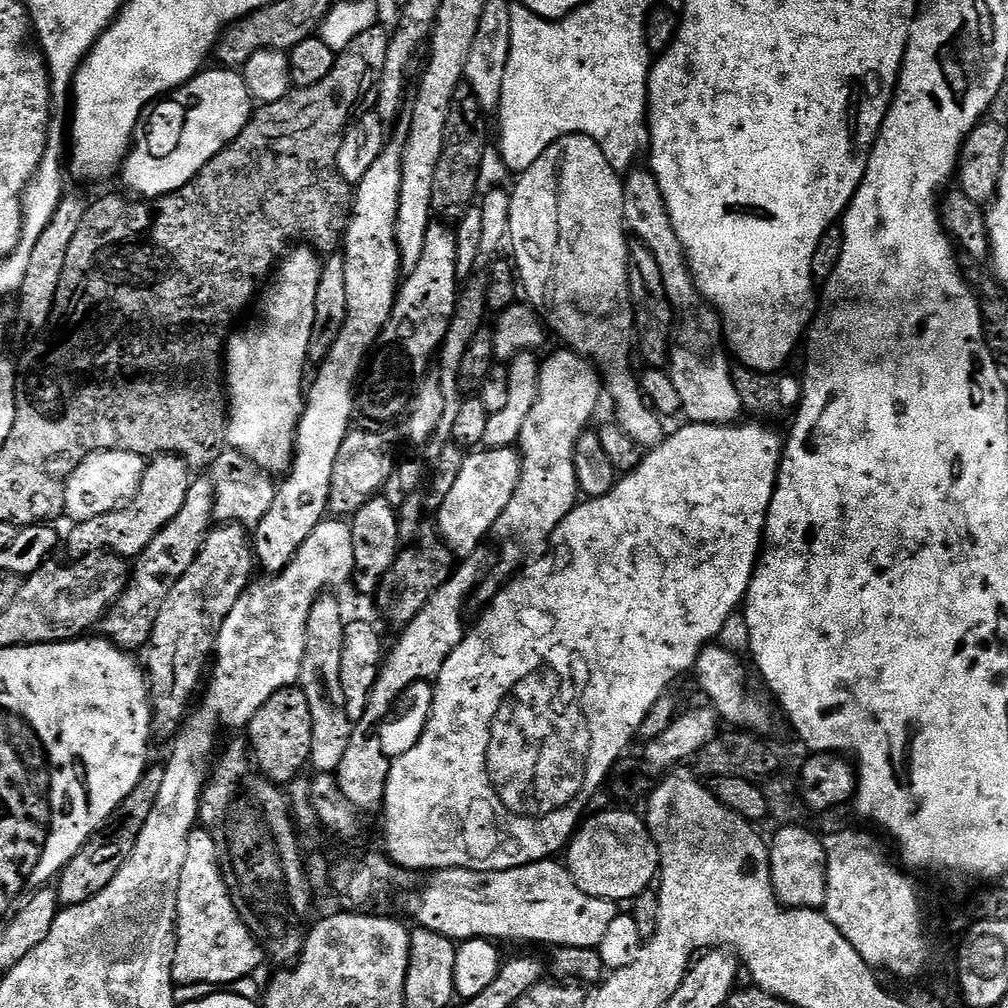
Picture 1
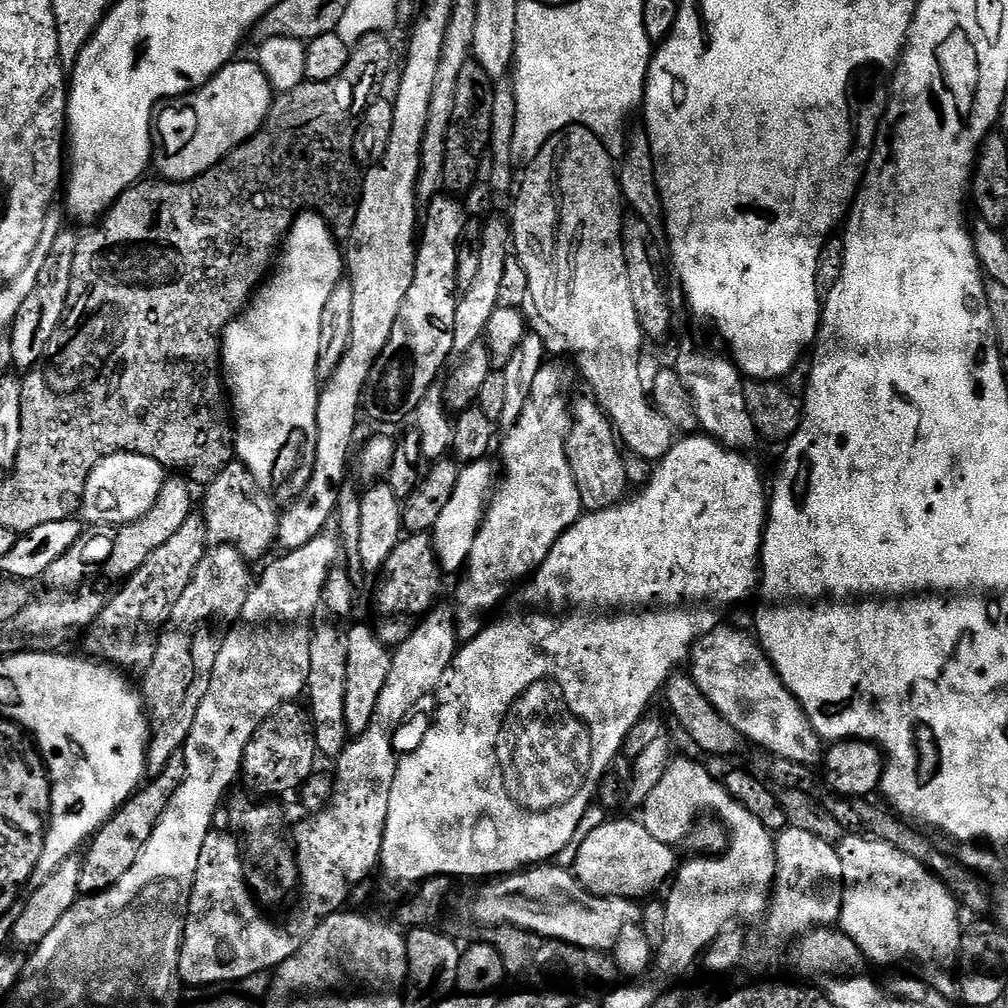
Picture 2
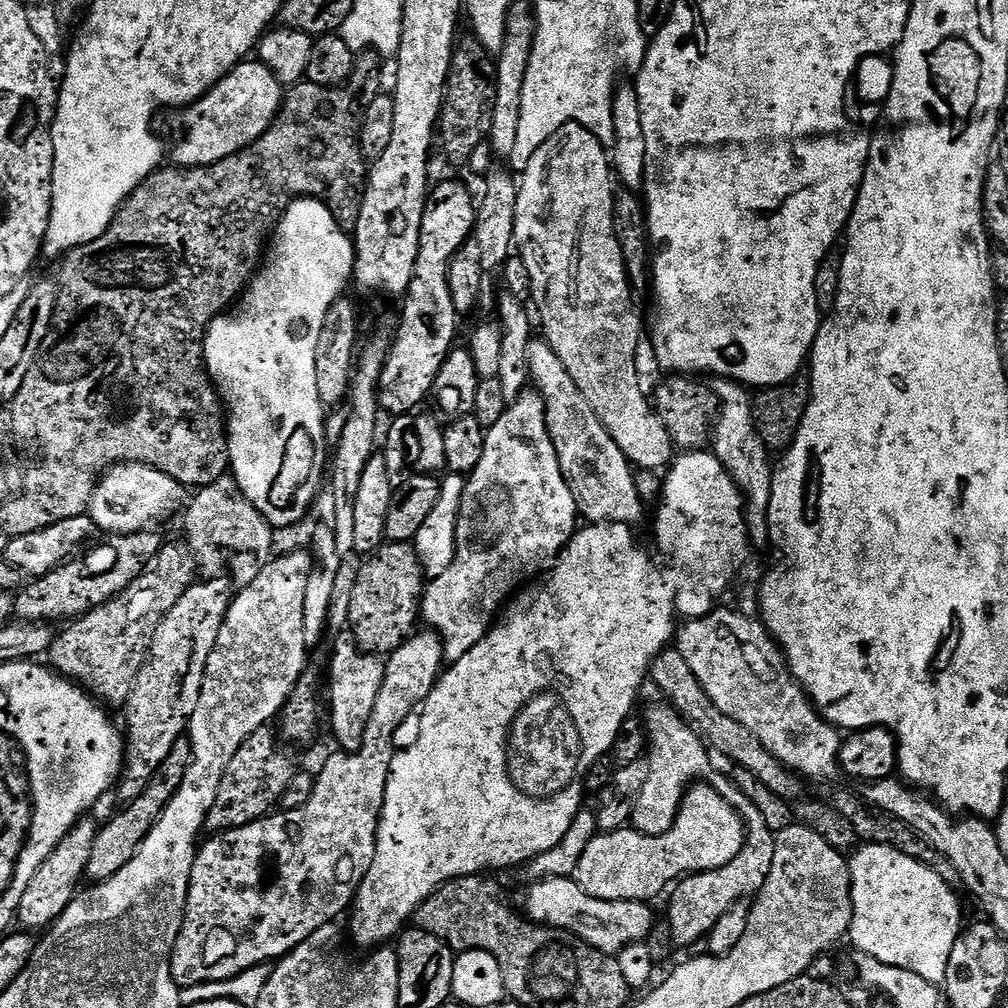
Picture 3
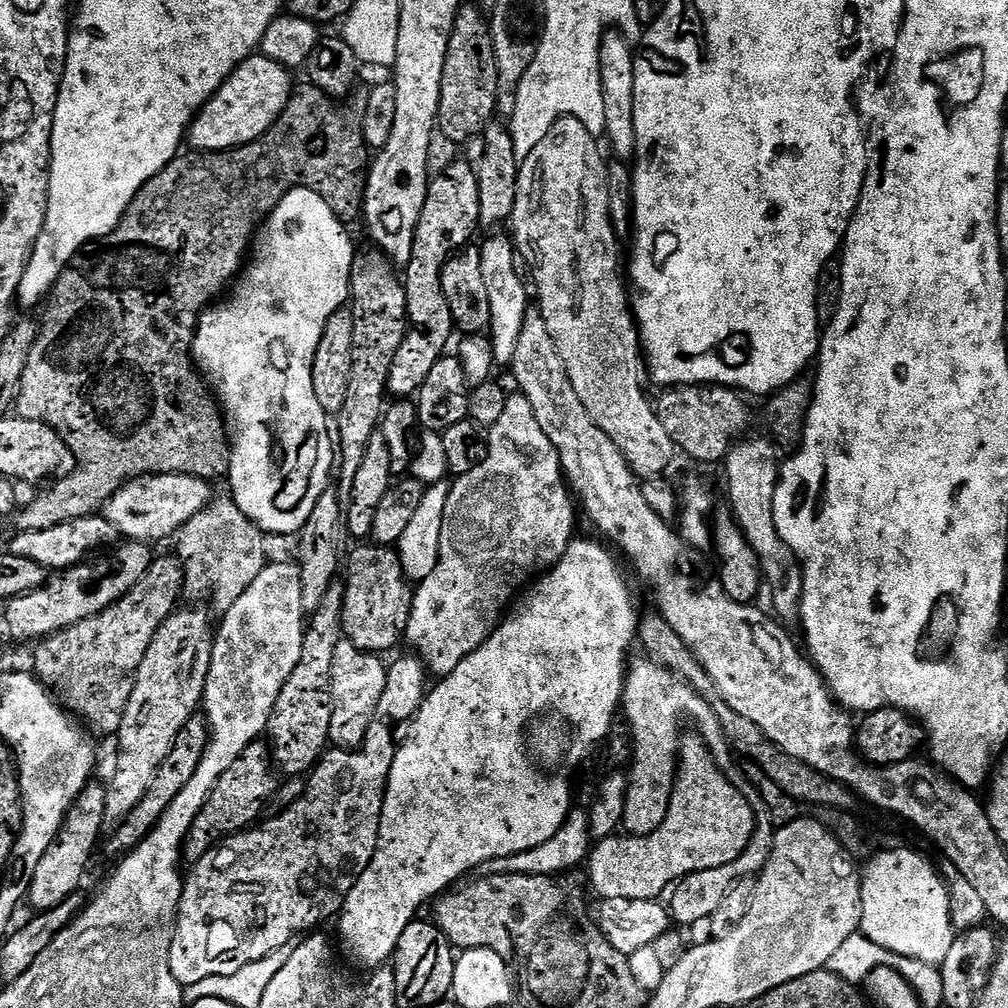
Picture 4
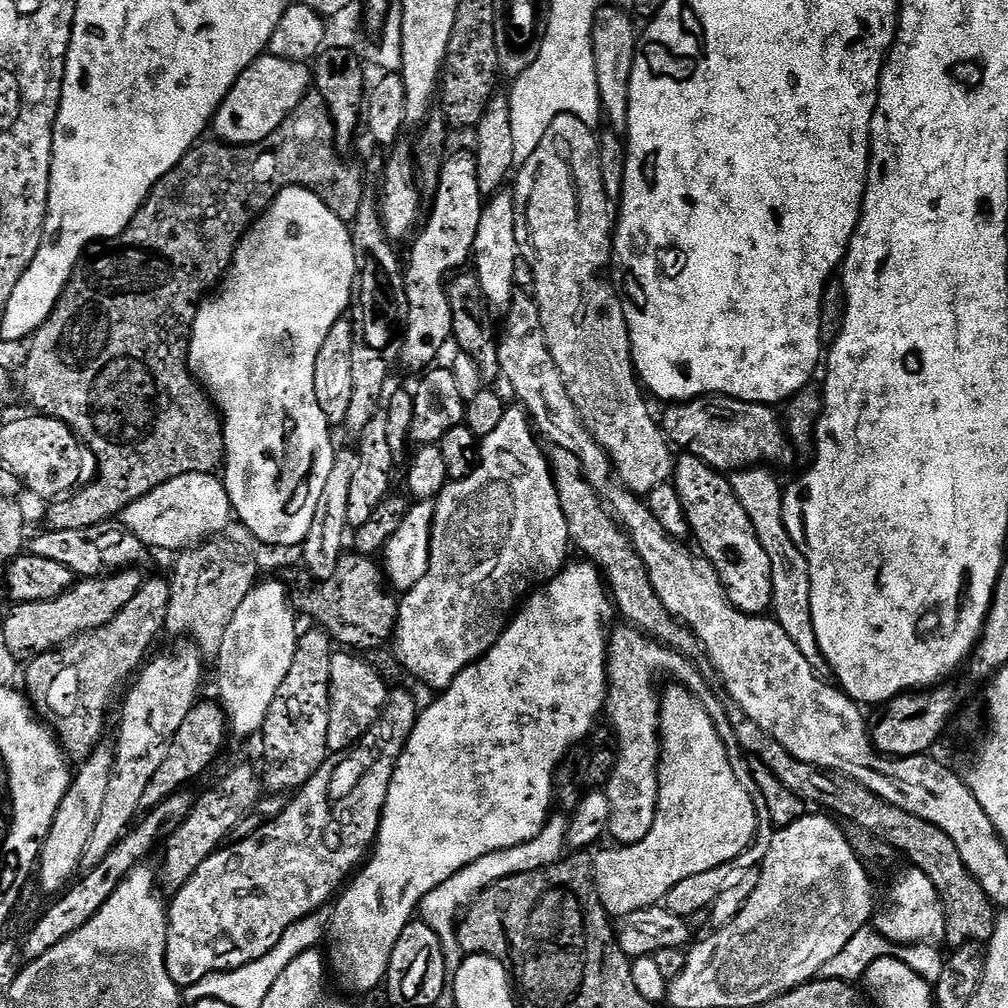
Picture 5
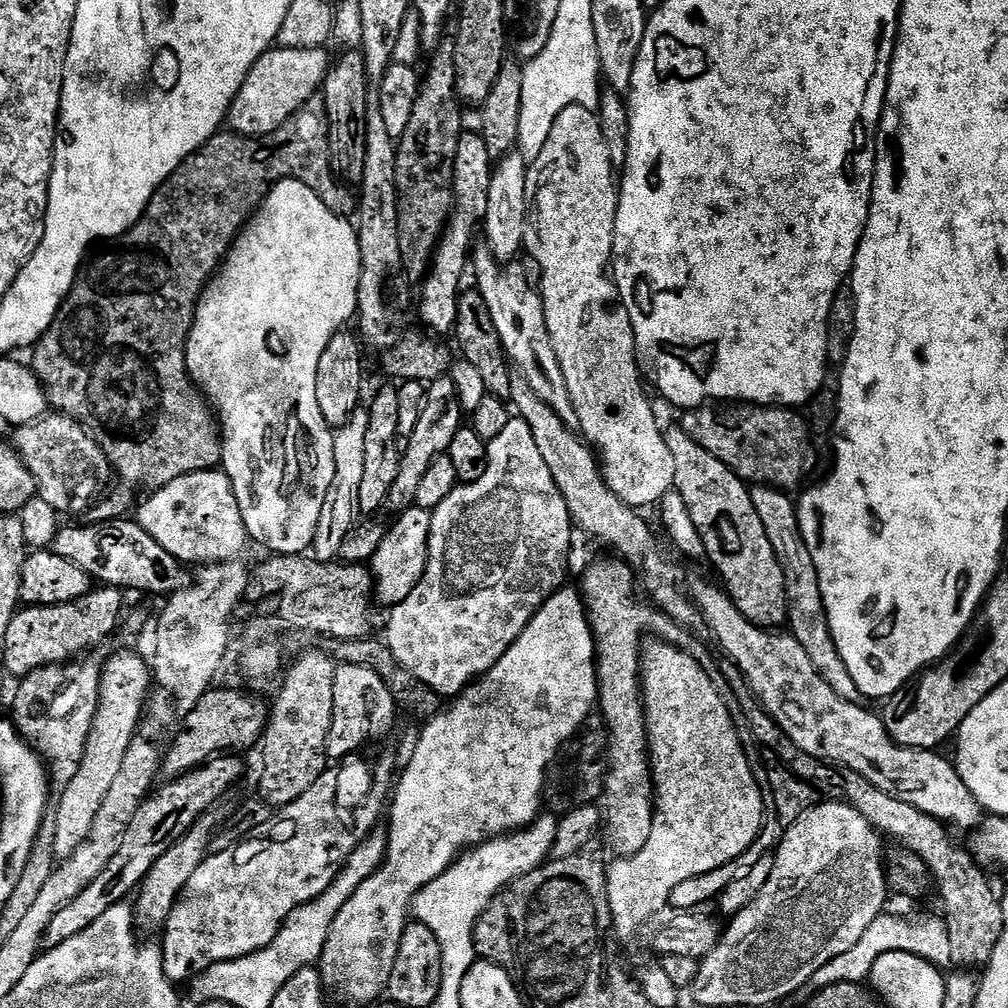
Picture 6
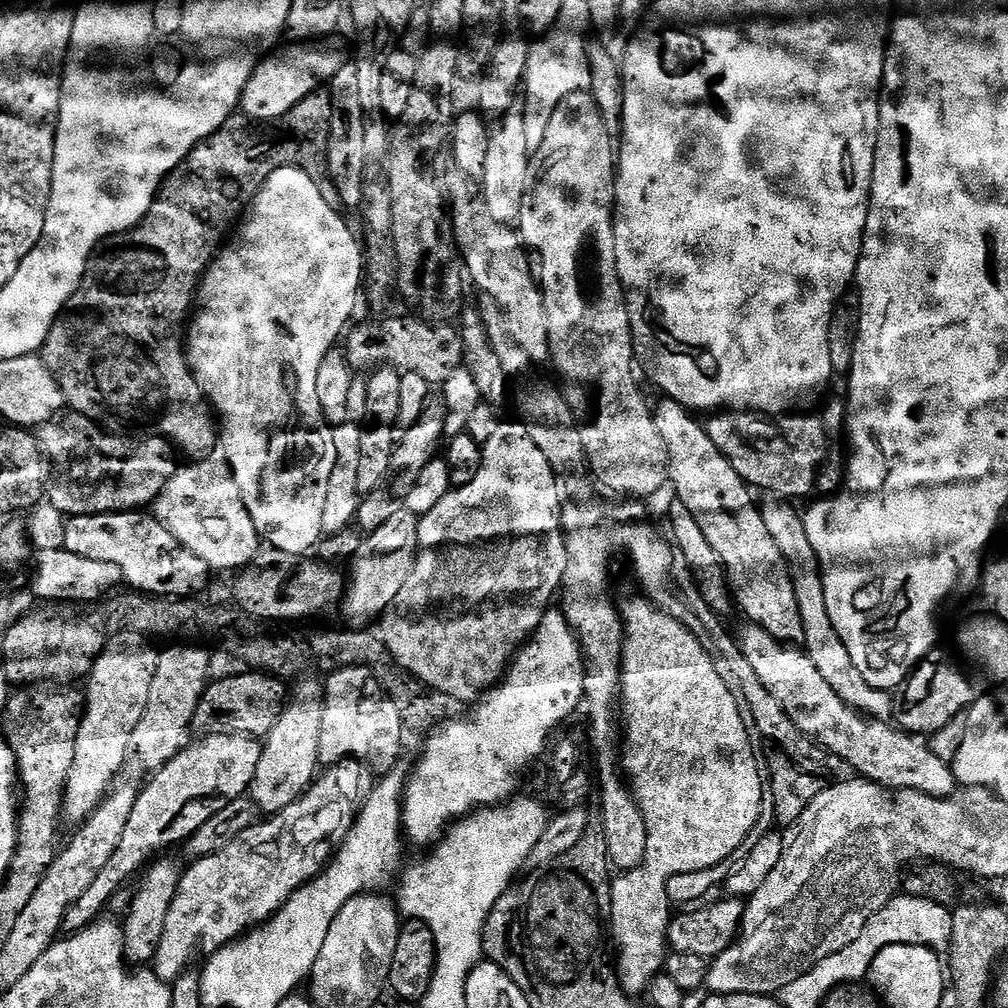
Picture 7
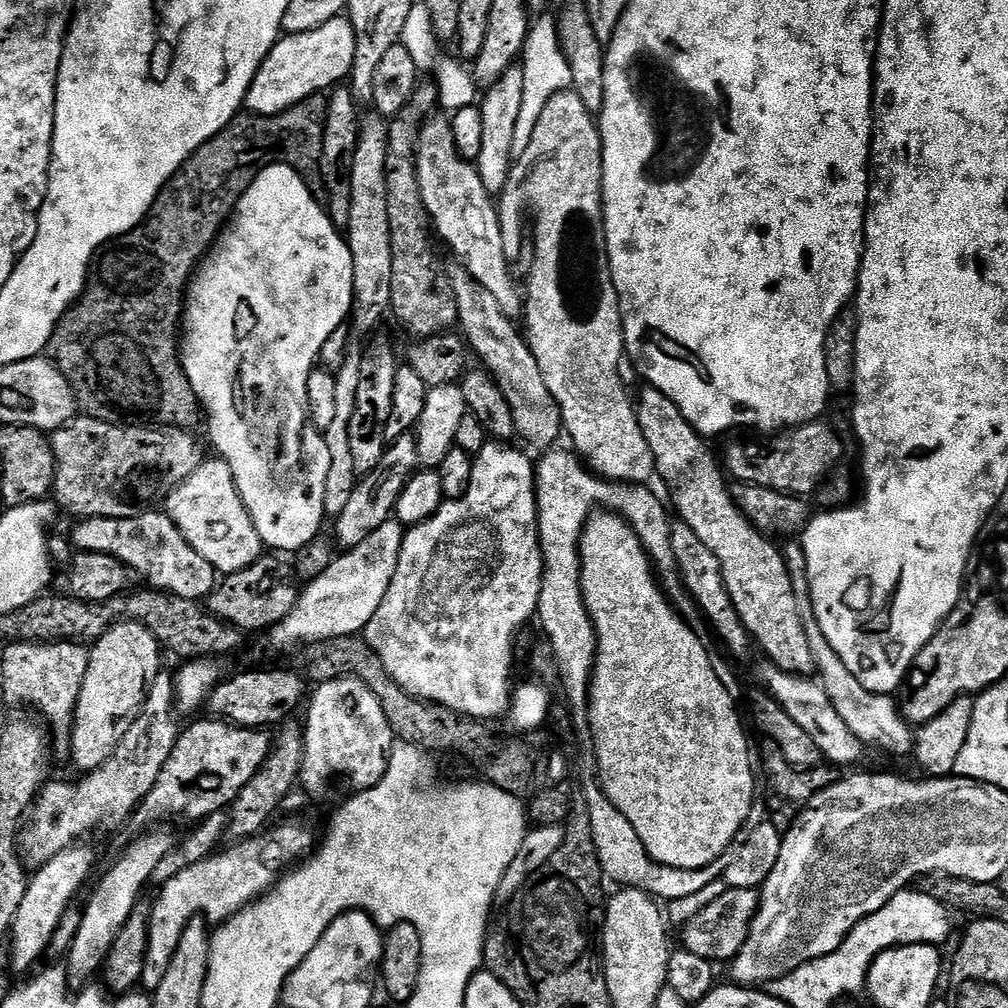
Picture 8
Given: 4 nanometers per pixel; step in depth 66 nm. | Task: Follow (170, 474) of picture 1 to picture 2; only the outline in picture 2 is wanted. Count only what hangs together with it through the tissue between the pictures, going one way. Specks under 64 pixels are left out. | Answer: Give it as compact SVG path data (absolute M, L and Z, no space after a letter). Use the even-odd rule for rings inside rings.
M168 478L162 487L158 498L154 502L154 506L150 506L150 510L146 514L142 514L142 518L138 518L132 524L121 524L115 529L116 532L112 536L112 541L108 544L108 551L104 548L96 551L94 545L90 544L86 536L81 536L74 542L70 550L66 554L62 554L57 562L54 562L50 569L46 571L42 577L43 583L54 587L54 590L66 590L70 581L73 580L73 574L82 574L96 560L102 562L106 559L118 567L124 568L125 575L132 575L142 566L142 562L146 562L146 558L150 558L150 554L154 554L154 550L158 550L158 546L163 546L170 539L170 534L174 534L174 530L178 530L178 526L182 526L182 522L186 522L192 504L192 500L188 496L180 496L180 492L184 492L190 488L189 481L184 478Z

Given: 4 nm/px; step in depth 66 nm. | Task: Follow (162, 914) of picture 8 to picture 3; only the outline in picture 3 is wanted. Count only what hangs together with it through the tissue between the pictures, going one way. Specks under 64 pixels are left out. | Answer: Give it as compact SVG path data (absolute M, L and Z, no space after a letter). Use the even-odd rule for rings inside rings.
M368 736L368 748L360 748L360 751L353 753L336 750L336 753L321 766L320 772L315 773L315 784L313 793L310 794L310 800L304 806L299 806L298 809L284 811L284 820L276 820L272 814L269 814L263 820L255 820L252 824L241 828L231 828L228 832L209 835L207 837L209 840L205 839L199 845L188 887L188 905L184 911L184 925L178 934L176 949L172 952L172 976L181 990L193 988L199 984L219 984L226 980L233 980L235 976L254 966L279 961L302 942L306 942L306 938L310 938L310 934L314 934L314 930L339 921L341 919L339 916L343 912L345 915L351 909L362 878L366 878L366 870L370 870L370 862L374 862L376 832L380 829L380 815L384 809L386 782L391 765L392 763L388 760L388 748L384 748L384 744L380 744L380 748L376 748L376 736ZM268 852L276 859L276 881L263 892L260 887L264 884L264 863L268 860Z

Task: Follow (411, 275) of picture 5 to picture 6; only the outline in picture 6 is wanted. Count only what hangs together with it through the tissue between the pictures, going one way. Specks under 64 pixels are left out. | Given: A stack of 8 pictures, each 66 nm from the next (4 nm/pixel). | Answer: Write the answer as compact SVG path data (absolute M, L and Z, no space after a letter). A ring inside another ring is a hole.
M480 134L461 135L456 157L452 159L452 211L444 226L444 232L440 235L440 242L431 255L430 267L423 277L424 285L420 288L420 320L429 328L429 333L448 334L455 326L459 304L457 297L462 288L460 279L464 276L464 267L467 264L469 267L469 256L474 248L472 239L478 236L478 229L486 214L486 198L492 181L493 166L493 158L487 152L486 143Z

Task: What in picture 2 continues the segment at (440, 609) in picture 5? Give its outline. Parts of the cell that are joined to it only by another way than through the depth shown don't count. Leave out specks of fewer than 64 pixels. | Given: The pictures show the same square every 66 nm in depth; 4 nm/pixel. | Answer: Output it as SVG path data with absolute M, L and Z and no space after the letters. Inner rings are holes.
M552 362L545 363L534 378L534 387L530 389L530 396L526 399L521 417L514 422L512 428L503 433L504 441L503 436L499 441L498 452L500 448L500 460L504 463L504 481L501 484L499 481L494 495L486 505L484 518L474 538L474 546L470 546L468 563L459 577L460 585L456 588L454 619L456 635L461 641L472 640L486 627L486 621L493 615L491 612L504 599L505 603L513 589L521 582L527 581L536 569L542 566L542 562L546 562L560 535L582 515L578 486L574 482L570 462L566 458L566 438L568 429L572 426L572 418L570 400L568 404L563 390L560 389L563 384L563 374Z

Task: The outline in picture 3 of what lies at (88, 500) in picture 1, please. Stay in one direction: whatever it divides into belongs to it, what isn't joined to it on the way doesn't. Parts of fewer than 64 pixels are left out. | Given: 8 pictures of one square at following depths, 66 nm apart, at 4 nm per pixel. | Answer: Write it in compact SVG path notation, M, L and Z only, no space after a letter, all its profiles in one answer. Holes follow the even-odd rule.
M118 464L109 468L96 485L87 515L92 517L93 525L111 534L142 532L156 526L159 520L179 513L185 507L186 489L184 485L154 470L145 464Z

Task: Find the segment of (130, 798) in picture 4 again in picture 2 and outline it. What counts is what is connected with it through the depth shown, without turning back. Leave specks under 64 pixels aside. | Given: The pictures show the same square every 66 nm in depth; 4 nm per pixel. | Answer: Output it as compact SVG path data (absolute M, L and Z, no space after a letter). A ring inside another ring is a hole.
M218 544L209 547L205 551L202 562L198 566L198 570L194 570L194 578L190 578L190 586L186 586L186 590L182 590L182 594L178 598L178 602L174 602L172 612L168 615L168 622L164 625L160 633L160 641L156 644L154 650L154 658L149 662L144 676L144 688L142 687L142 705L146 713L147 726L150 729L150 735L148 737L148 749L146 751L146 772L149 777L155 778L162 774L162 770L166 766L166 762L170 762L170 758L174 753L183 749L186 738L190 734L190 726L194 726L194 714L198 714L198 706L202 702L202 698L206 694L206 686L210 682L210 674L214 670L214 662L218 658L218 650L222 650L222 642L224 637L227 636L229 628L236 623L240 618L242 612L242 606L246 602L249 592L252 590L254 583L254 572L250 569L249 561L245 560L244 555L240 553L236 548L233 548L230 544Z

